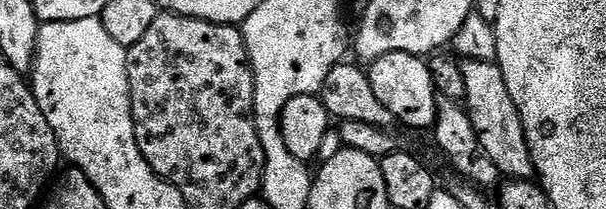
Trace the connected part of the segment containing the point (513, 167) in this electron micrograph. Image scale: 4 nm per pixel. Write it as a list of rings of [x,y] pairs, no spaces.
[[[464,60],[461,65],[466,94],[464,106],[473,129],[477,132],[481,148],[492,159],[492,162],[495,162],[499,175],[507,179],[533,179],[536,173],[528,150],[523,122],[511,94],[508,93],[503,72],[494,62]]]

